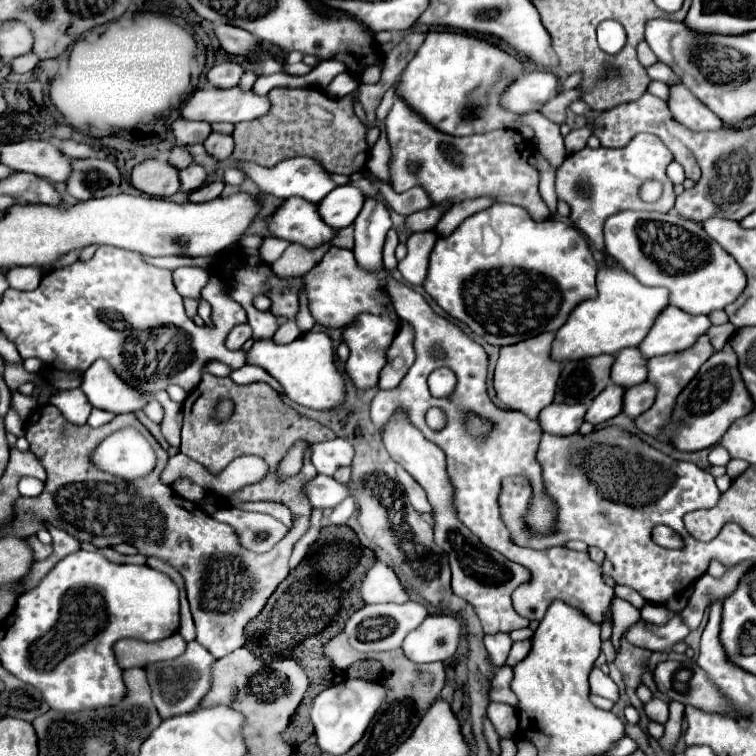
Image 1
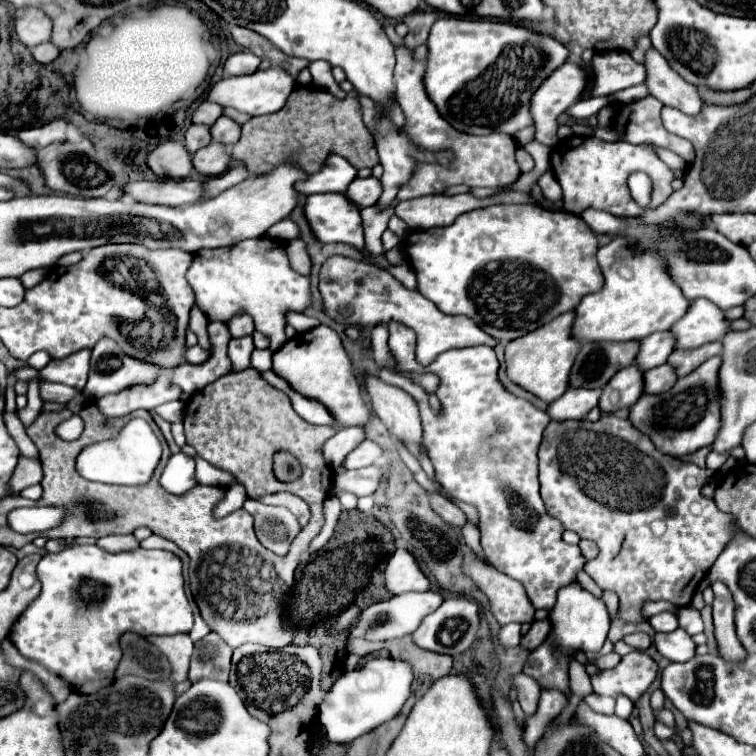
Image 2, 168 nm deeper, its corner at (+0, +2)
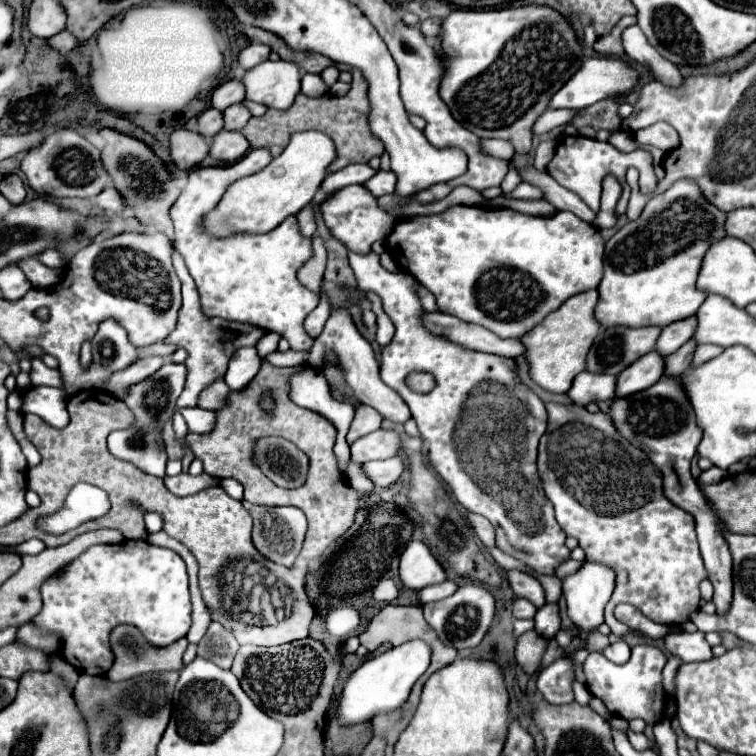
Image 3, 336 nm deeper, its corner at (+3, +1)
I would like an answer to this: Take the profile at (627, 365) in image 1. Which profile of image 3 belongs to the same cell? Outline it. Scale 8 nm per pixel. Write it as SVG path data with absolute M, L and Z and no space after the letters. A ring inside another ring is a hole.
M689 317L689 319L681 319L677 323L671 323L669 327L663 329L663 333L659 335L659 341L657 341L657 351L667 357L671 355L673 351L677 351L685 341L689 341L693 337L693 331L697 327L697 317Z

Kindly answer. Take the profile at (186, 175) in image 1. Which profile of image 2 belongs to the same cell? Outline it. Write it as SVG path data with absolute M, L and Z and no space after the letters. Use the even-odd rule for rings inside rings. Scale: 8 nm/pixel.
M210 144L192 156L192 166L200 176L218 176L228 168L230 160L230 152L224 144Z

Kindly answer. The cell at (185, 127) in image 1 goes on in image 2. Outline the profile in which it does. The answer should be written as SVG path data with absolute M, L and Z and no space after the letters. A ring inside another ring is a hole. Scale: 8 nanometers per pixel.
M202 102L190 116L192 122L204 122L206 126L212 126L222 114L222 106L216 106L212 102Z

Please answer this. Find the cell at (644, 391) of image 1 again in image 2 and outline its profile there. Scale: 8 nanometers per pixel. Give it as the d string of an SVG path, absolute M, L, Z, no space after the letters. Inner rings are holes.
M668 364L644 372L644 394L662 394L676 382L676 374Z

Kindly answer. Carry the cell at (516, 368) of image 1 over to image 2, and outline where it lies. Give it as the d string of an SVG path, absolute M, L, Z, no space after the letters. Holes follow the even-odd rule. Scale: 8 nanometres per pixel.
M574 312L560 314L554 322L548 322L540 326L540 330L534 330L532 334L524 338L516 338L506 344L504 360L506 360L506 376L518 384L520 388L532 392L546 404L554 402L558 396L562 396L568 388L568 374L574 364L574 358L580 350L580 342L576 342L570 336L570 326L574 320Z

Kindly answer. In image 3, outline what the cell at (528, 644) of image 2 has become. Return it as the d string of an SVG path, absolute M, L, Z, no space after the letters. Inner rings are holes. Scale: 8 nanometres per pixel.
M545 603L535 615L535 631L547 639L553 639L559 629L561 629L559 603Z

